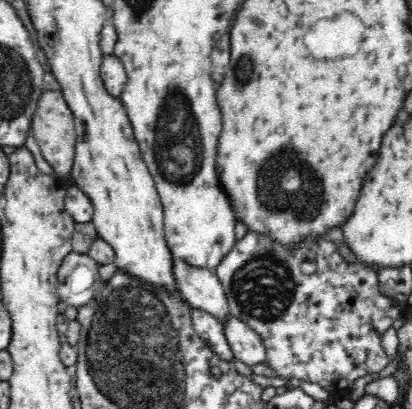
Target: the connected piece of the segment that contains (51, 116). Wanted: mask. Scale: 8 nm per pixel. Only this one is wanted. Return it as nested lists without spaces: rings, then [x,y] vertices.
[[[45,91],[39,99],[35,115],[32,119],[31,129],[38,144],[43,158],[61,178],[70,175],[76,150],[76,131],[74,126],[74,115],[68,108],[61,91]]]

